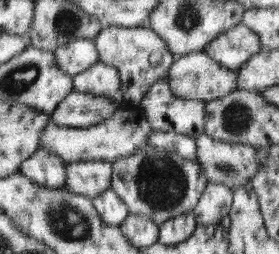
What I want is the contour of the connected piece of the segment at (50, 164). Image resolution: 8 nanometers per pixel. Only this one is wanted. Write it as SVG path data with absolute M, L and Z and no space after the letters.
M38 149L23 161L20 172L37 184L58 189L66 186L67 163L59 155L49 152L49 150Z

